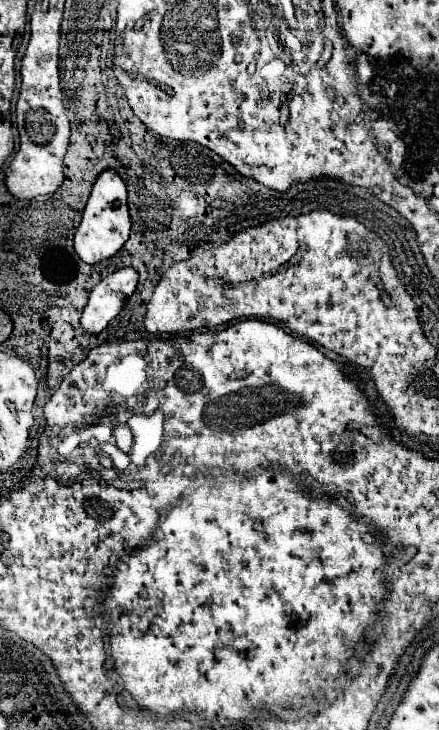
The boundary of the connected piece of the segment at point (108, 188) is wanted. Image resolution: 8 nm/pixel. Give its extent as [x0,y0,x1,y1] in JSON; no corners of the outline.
[74,169,130,265]

